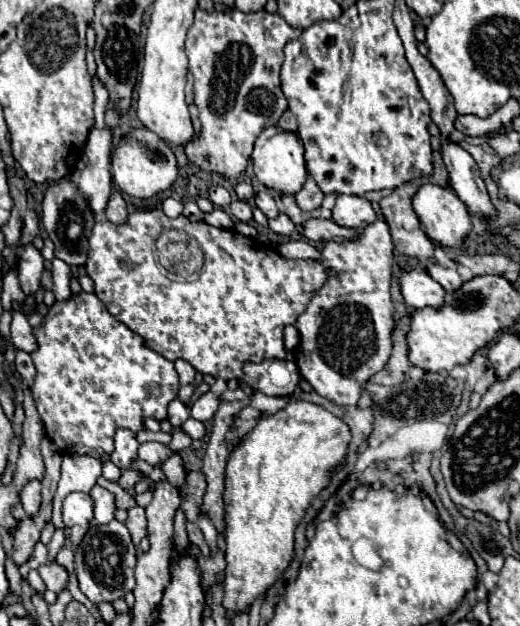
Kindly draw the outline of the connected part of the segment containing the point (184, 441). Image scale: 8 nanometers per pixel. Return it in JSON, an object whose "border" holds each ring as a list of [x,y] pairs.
{"border":[[[177,428],[175,432],[173,432],[173,440],[171,440],[171,450],[183,450],[183,448],[187,448],[191,444],[191,436],[189,434],[185,434],[181,428]]]}

